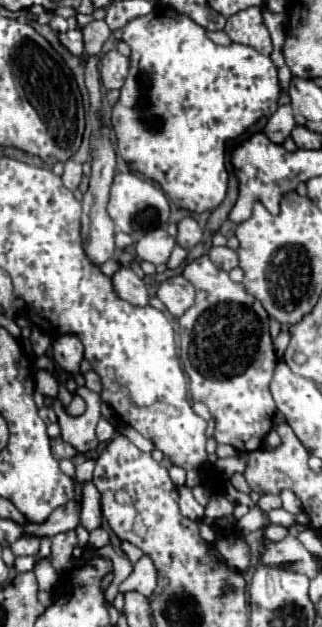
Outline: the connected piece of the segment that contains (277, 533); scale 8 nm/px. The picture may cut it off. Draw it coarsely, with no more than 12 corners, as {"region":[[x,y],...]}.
{"region":[[281,525],[263,529],[263,537],[271,541],[283,539],[289,529]]}

